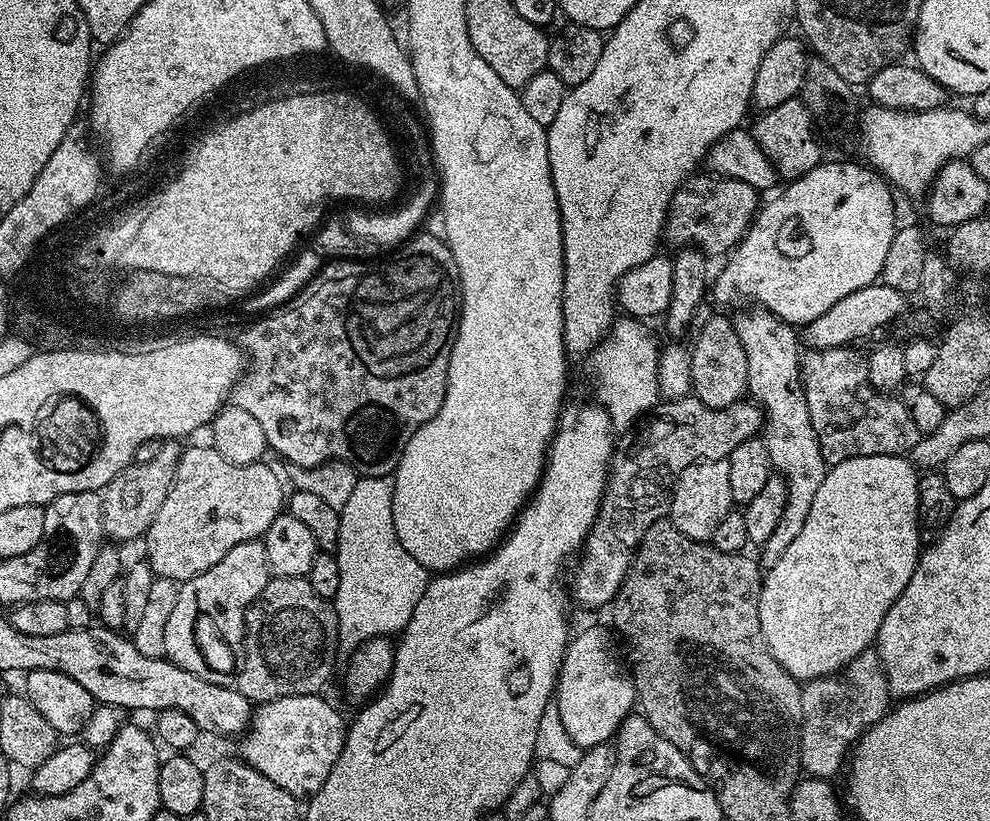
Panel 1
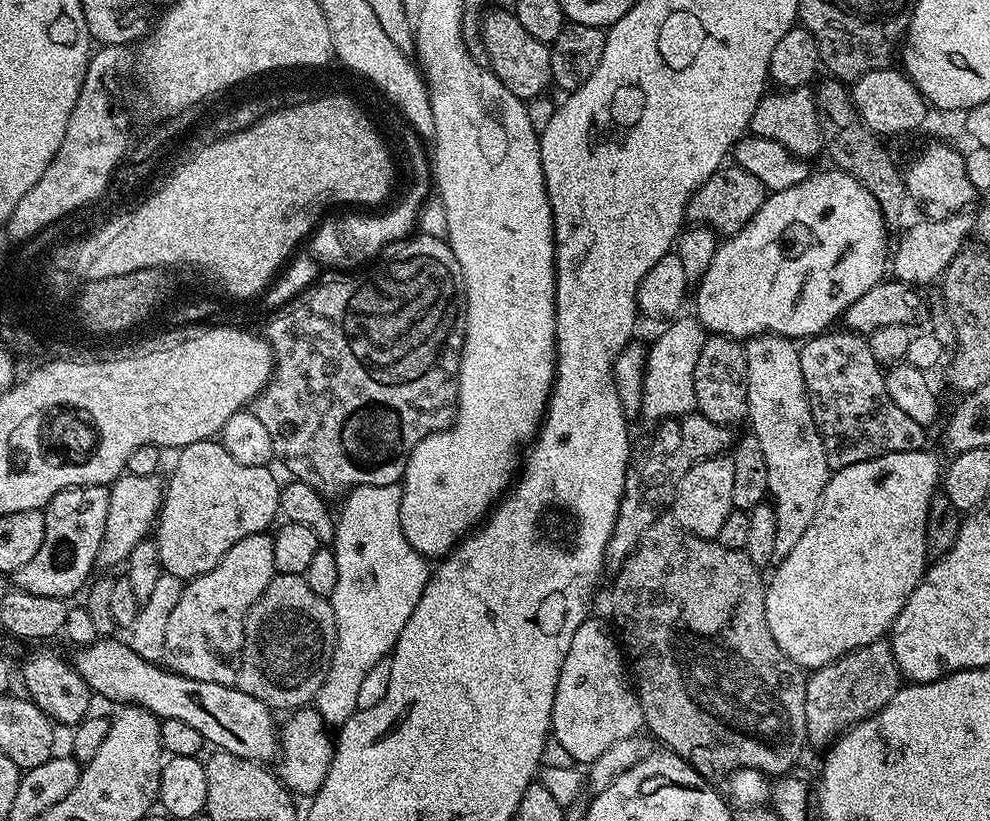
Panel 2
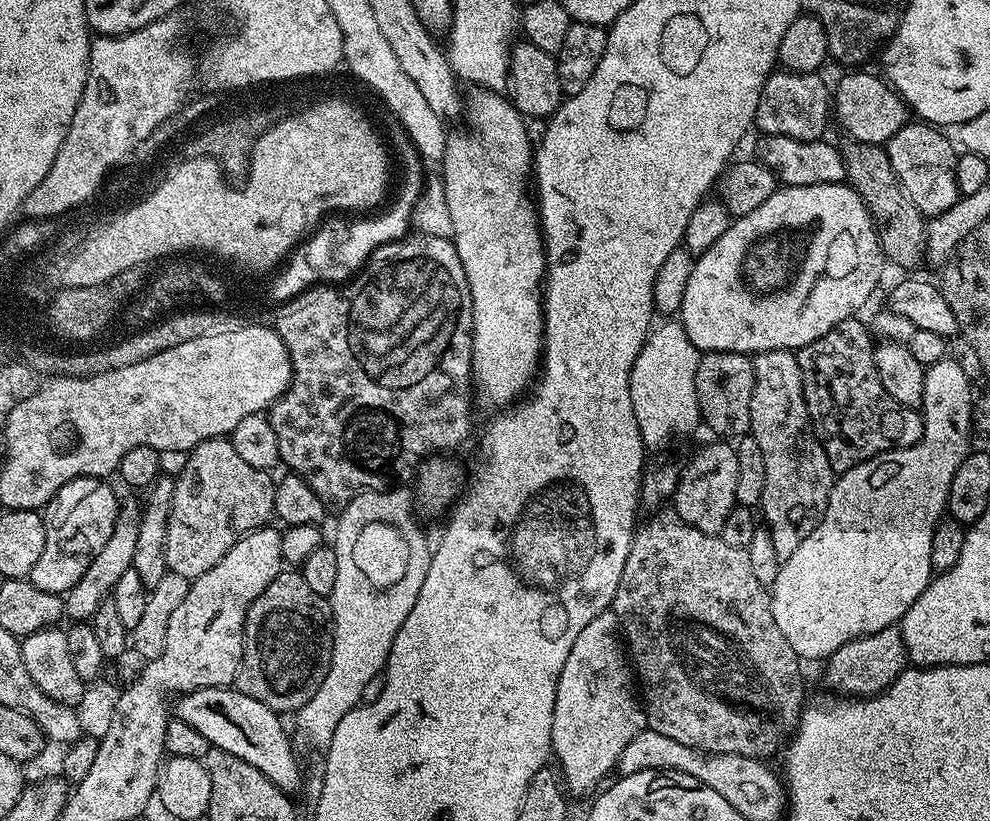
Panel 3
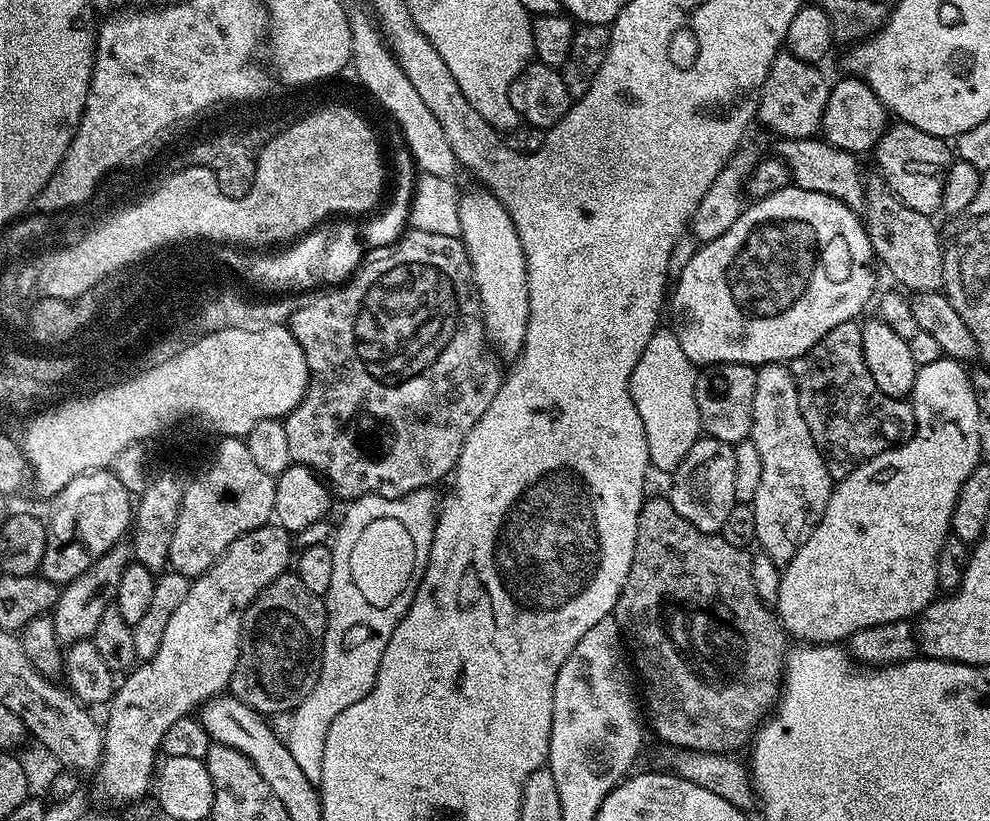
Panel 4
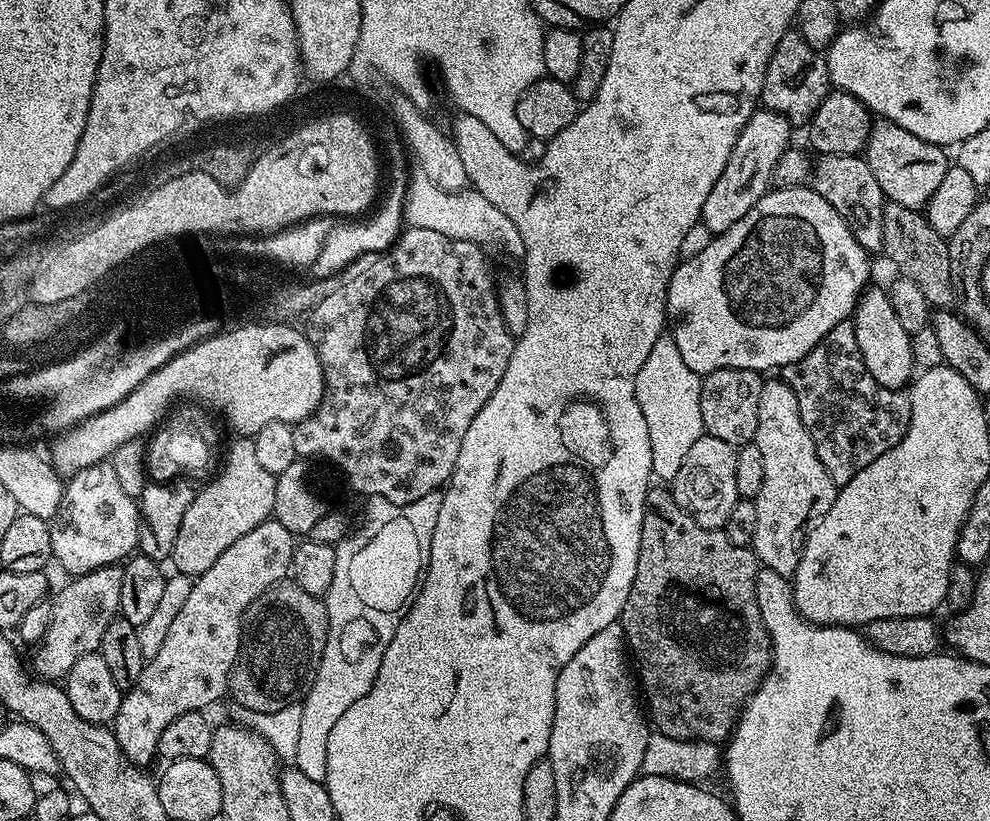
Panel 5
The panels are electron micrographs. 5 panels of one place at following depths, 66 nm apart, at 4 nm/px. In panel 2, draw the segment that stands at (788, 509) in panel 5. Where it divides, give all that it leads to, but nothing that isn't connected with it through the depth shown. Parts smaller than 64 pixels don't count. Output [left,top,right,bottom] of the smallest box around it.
[744,334,830,514]

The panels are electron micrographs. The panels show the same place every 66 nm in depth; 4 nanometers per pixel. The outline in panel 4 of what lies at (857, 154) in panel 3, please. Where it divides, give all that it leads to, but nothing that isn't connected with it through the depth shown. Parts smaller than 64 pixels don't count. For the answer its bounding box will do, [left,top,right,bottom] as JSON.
[864,174,945,293]

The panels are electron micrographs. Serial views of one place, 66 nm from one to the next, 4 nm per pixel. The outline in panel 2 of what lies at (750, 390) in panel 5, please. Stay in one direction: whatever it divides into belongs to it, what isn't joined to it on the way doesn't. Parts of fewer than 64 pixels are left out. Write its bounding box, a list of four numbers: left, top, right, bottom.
[694,334,748,425]

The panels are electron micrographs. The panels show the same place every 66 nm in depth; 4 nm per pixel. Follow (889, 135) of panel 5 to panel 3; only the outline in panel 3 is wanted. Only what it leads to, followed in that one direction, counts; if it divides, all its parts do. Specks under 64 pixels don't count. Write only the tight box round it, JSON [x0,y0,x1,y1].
[886,122,961,218]

